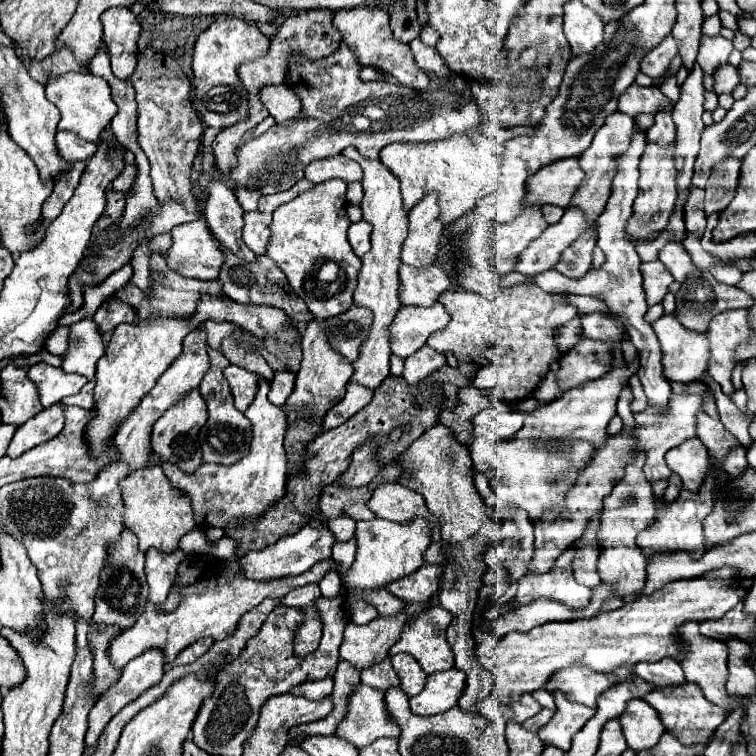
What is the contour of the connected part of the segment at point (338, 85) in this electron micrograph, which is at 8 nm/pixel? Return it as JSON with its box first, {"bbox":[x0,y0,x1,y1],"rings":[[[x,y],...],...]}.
{"bbox":[227,41,479,195],"rings":[[[345,41],[325,59],[311,61],[305,55],[289,55],[285,85],[303,85],[293,89],[301,99],[301,115],[289,123],[275,125],[265,135],[247,141],[237,151],[237,167],[227,175],[233,187],[263,189],[265,195],[287,191],[301,177],[307,163],[341,153],[353,145],[361,155],[377,159],[379,151],[395,141],[433,141],[447,139],[453,133],[477,129],[479,111],[469,95],[457,95],[449,89],[413,91],[395,83],[365,83],[359,79],[361,63]]]}

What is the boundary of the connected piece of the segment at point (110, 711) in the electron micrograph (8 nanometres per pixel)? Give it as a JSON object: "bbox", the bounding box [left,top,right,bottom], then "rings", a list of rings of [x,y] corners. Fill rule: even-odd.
{"bbox":[85,649,163,747],"rings":[[[149,649],[145,651],[143,655],[139,655],[137,659],[129,661],[123,671],[121,671],[121,677],[117,683],[113,683],[93,705],[93,709],[89,711],[89,729],[87,729],[87,735],[85,735],[85,745],[89,747],[95,747],[97,741],[99,741],[99,735],[101,731],[105,729],[105,725],[113,719],[113,715],[117,715],[127,703],[135,701],[145,689],[157,685],[163,677],[163,653],[159,649]]]}

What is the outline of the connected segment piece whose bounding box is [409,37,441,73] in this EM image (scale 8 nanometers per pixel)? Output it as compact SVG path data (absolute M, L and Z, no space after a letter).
M421 37L413 39L413 41L409 43L409 47L411 47L411 51L413 51L413 57L415 57L417 67L421 67L423 71L431 71L431 73L433 73L433 71L439 71L439 67L441 67L441 57L439 57L439 53L435 51L435 47L423 45Z

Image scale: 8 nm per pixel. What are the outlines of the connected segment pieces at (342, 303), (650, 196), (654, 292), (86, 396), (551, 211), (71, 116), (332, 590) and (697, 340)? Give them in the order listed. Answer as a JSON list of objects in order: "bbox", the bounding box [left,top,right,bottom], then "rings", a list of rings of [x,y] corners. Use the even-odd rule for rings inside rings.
[{"bbox":[267,179,361,319],"rings":[[[341,179],[325,181],[311,191],[297,195],[293,201],[277,207],[269,225],[273,237],[269,241],[267,255],[287,275],[291,289],[307,303],[315,319],[341,315],[353,303],[361,259],[353,253],[347,239],[347,229],[351,221],[345,211],[346,191],[347,183]],[[327,263],[335,267],[333,273],[325,269]]]},{"bbox":[629,143,677,239],"rings":[[[647,143],[641,163],[639,163],[639,195],[633,203],[633,215],[629,219],[629,235],[633,239],[641,239],[647,237],[653,231],[665,229],[673,209],[675,209],[675,201],[677,201],[677,167],[673,165],[673,151],[675,151],[675,143],[671,143],[669,147],[661,147],[657,143]]]},{"bbox":[641,261,673,305],"rings":[[[661,261],[641,263],[641,273],[643,273],[643,287],[645,287],[647,303],[649,305],[661,303],[663,297],[669,293],[673,275],[669,275],[669,271],[665,269],[665,265]]]},{"bbox":[63,381,95,409],"rings":[[[89,381],[77,395],[65,397],[63,403],[65,405],[75,405],[75,407],[81,407],[81,409],[93,409],[93,387],[95,387],[95,383]]]},{"bbox":[541,205,565,223],"rings":[[[543,205],[543,207],[541,207],[541,213],[545,215],[545,219],[547,219],[549,223],[557,223],[557,219],[561,219],[563,211],[565,211],[565,209],[561,209],[561,207],[557,207],[557,205]]]},{"bbox":[45,73,117,143],"rings":[[[63,73],[63,75],[47,75],[45,83],[45,97],[59,109],[61,119],[57,123],[59,129],[67,129],[75,135],[79,135],[85,141],[97,143],[99,133],[109,125],[111,117],[115,115],[117,107],[113,99],[109,97],[109,85],[105,79],[87,75],[87,73]]]},{"bbox":[319,569,341,597],"rings":[[[331,569],[331,571],[321,579],[319,587],[321,587],[323,597],[335,597],[335,595],[341,591],[341,579],[339,579],[337,571]]]},{"bbox":[653,313,709,383],"rings":[[[675,313],[657,319],[653,329],[661,341],[663,369],[669,381],[689,383],[705,373],[709,363],[709,339],[705,333],[681,327]]]}]

